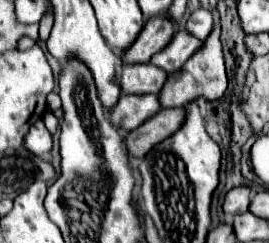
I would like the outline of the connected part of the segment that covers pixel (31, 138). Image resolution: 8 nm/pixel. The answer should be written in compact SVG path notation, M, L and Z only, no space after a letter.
M41 119L33 125L33 129L29 129L29 133L25 137L25 147L31 153L37 153L39 157L45 157L45 155L51 153L51 149L53 149L53 137L47 131L47 127L43 125Z

